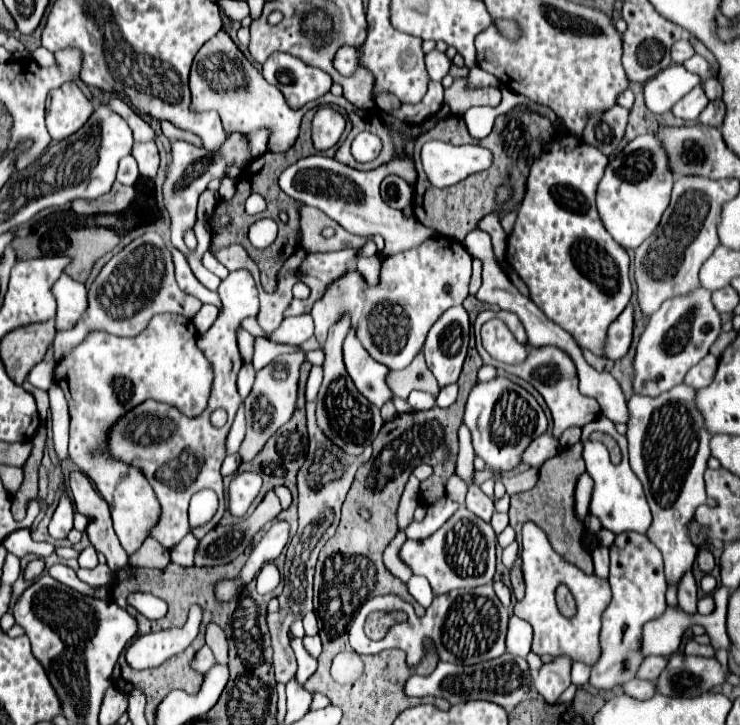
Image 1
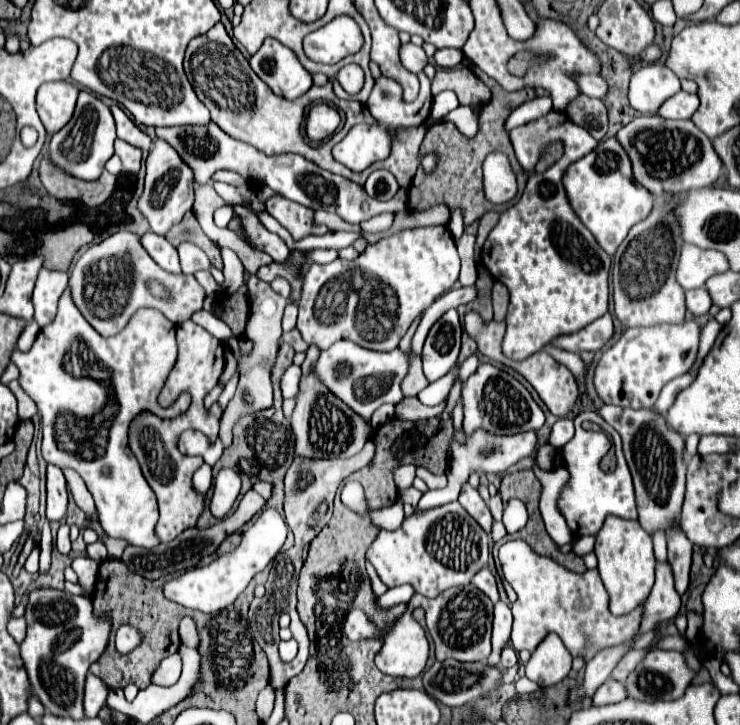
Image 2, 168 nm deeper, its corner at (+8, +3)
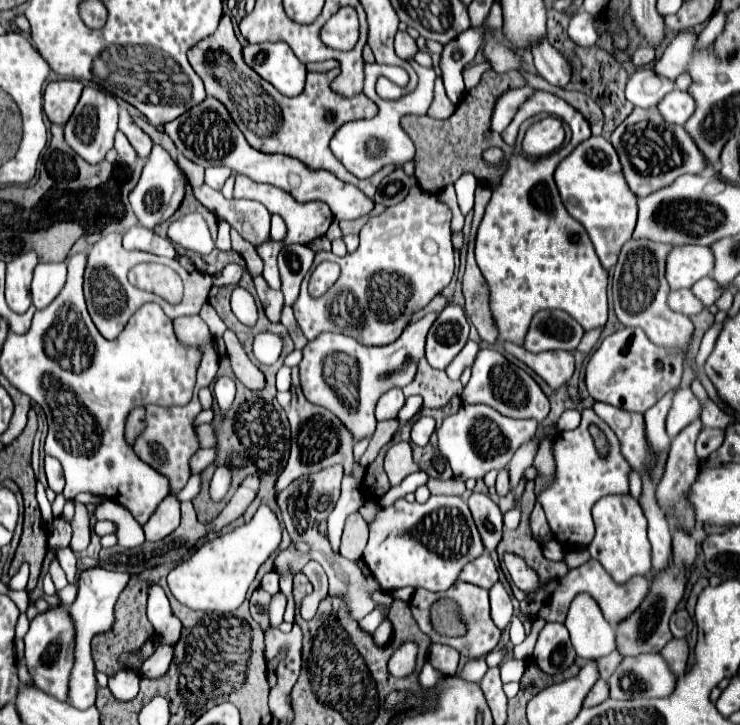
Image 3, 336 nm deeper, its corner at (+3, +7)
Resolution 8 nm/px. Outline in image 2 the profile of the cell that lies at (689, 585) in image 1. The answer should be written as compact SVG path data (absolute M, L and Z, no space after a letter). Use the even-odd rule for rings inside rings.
M675 528L675 532L667 532L667 546L669 546L669 566L675 578L675 590L679 596L683 596L689 586L693 544L683 536L681 528Z

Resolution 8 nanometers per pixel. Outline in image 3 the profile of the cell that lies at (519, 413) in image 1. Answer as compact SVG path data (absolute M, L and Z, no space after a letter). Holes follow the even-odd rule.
M482 348L478 352L478 356L472 364L470 382L464 386L462 400L468 404L478 404L478 402L488 404L488 406L496 408L500 414L510 416L510 418L534 418L538 422L542 422L550 412L548 398L542 392L542 388L536 384L536 380L520 366L508 362L494 348Z

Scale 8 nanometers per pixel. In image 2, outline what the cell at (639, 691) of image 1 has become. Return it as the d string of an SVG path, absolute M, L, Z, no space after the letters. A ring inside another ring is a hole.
M609 678L595 694L593 694L593 704L601 706L601 704L609 704L609 702L619 702L627 698L627 690L625 684Z

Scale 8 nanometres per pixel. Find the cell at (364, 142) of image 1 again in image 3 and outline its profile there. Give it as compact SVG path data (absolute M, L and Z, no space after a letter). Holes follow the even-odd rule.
M412 62L416 74L418 74L418 86L416 90L412 90L410 94L398 98L398 100L382 100L380 96L376 96L376 90L374 90L374 84L376 84L376 78L386 74L384 72L384 66L380 64L364 64L364 94L378 104L378 114L370 120L356 120L356 122L346 122L344 126L340 126L336 130L336 134L332 136L330 140L330 150L334 152L334 156L356 176L356 178L370 178L372 174L376 174L378 170L382 170L384 166L392 164L396 168L402 168L408 160L414 158L414 142L410 140L410 136L400 128L400 118L406 116L406 114L426 114L430 104L432 104L432 98L434 98L434 80L436 80L436 74L432 68L422 68L420 64ZM370 140L376 140L378 148L382 148L382 152L376 152L376 154L370 154L368 152L368 142Z

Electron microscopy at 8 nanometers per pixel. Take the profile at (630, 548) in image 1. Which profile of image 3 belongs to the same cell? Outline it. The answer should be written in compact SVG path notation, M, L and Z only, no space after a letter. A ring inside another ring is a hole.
M608 494L600 498L592 508L592 518L596 526L596 536L586 550L608 570L608 574L616 582L626 582L636 574L652 572L644 512L640 512L640 504L632 494Z

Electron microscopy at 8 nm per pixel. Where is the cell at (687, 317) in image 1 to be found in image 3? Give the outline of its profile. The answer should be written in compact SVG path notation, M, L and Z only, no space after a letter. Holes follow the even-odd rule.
M622 328L606 336L586 366L586 388L594 400L640 414L652 408L666 392L676 390L680 378L680 354L668 352L668 348L656 348L640 328Z

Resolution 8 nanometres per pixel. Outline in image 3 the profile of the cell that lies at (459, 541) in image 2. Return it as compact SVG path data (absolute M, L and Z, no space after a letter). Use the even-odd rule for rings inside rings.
M430 496L428 502L424 504L418 504L418 502L410 504L404 498L398 498L388 508L380 506L376 498L364 498L364 502L376 506L376 518L368 526L370 536L368 536L368 544L362 554L362 560L366 562L368 570L378 580L384 592L392 592L404 586L426 588L430 592L444 592L458 580L460 568L468 564L468 560L474 560L476 556L484 552L484 546L480 544L480 534L476 532L468 504L460 496Z

